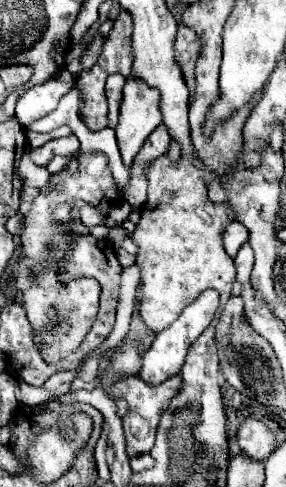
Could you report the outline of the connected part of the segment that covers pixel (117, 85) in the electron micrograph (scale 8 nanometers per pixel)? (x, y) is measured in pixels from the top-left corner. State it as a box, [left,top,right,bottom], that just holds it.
[106,76,126,128]

